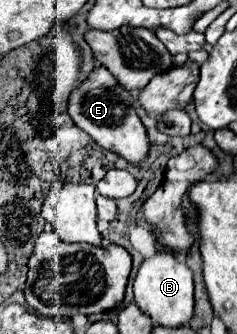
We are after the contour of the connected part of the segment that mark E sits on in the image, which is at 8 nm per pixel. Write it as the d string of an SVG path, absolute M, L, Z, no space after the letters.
M103 66L95 68L89 74L89 78L79 88L75 88L71 92L71 96L69 96L69 116L103 150L115 152L131 164L143 164L143 160L147 160L151 142L149 142L149 136L147 136L147 128L143 126L143 122L137 116L135 100L131 98L131 94L125 88L119 86L115 76L107 68L103 68Z

